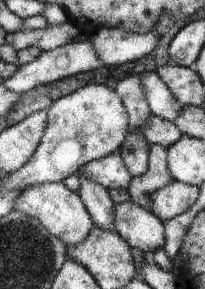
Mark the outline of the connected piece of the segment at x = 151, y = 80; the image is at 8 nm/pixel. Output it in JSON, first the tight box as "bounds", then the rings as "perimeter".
{"bounds":[140,70,184,123],"perimeter":[[[157,70],[141,72],[140,79],[142,79],[142,87],[146,87],[146,99],[149,100],[153,115],[176,123],[184,105],[176,99],[166,82],[162,81],[162,77],[158,75]]]}

